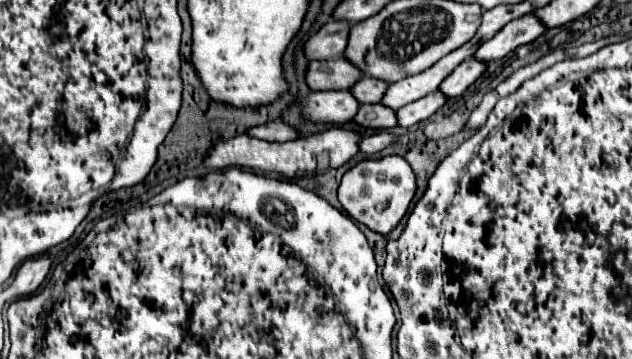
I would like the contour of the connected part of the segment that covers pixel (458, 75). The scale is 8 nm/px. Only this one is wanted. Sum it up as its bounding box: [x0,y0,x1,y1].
[439,61,487,97]

